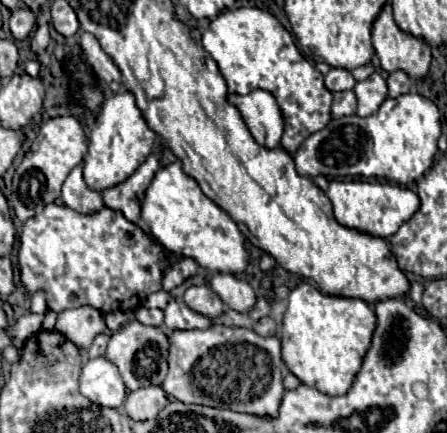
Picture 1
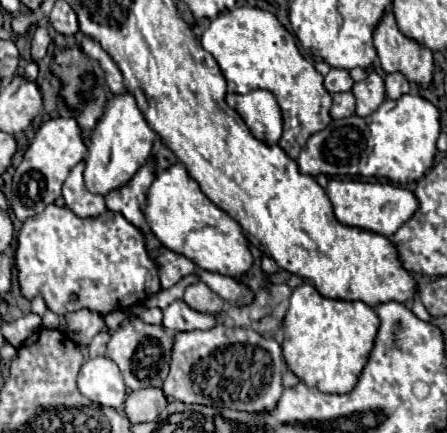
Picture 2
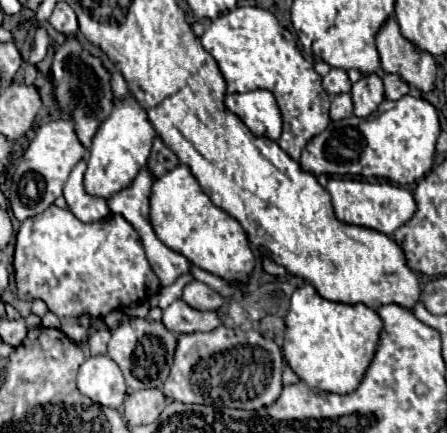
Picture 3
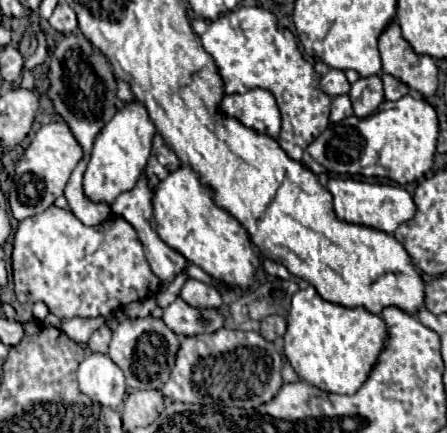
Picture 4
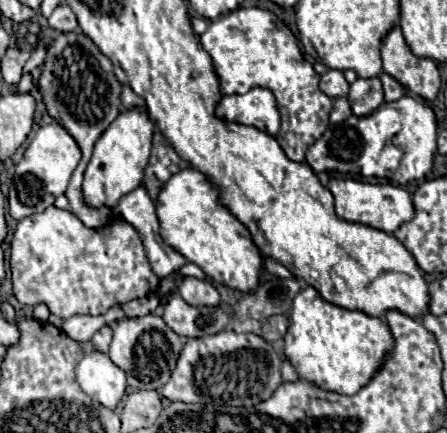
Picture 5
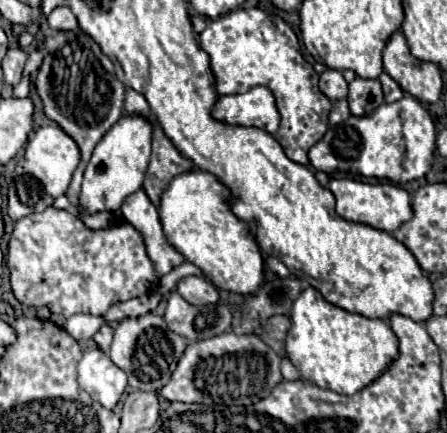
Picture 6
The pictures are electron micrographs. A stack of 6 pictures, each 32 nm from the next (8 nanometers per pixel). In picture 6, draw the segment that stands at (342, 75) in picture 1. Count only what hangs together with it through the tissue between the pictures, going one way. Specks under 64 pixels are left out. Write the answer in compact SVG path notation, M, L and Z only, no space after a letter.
M328 68L324 74L320 74L320 92L330 100L344 100L348 94L348 82L344 80L342 72Z

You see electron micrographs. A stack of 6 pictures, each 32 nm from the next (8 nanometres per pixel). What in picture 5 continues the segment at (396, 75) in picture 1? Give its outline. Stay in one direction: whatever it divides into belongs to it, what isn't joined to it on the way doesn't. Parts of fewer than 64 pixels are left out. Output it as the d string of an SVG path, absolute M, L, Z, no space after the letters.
M382 72L380 74L380 80L382 80L382 86L384 86L384 96L386 96L386 102L394 102L394 100L400 100L404 94L406 94L406 90L392 78L392 76L388 76L386 72Z

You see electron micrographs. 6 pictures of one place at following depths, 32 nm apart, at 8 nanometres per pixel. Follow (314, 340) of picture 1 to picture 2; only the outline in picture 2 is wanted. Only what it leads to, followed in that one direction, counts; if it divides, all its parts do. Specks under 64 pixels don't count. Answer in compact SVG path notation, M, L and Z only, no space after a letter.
M312 284L298 286L284 316L282 354L288 368L308 386L326 394L348 394L356 386L376 340L380 318L364 302L324 298Z

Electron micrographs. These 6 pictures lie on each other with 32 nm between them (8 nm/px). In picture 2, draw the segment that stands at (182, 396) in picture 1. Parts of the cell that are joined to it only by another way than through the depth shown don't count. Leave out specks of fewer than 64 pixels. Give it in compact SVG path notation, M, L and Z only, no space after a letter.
M218 324L206 332L194 330L194 332L178 332L174 336L170 374L164 380L162 390L166 396L184 404L206 404L206 406L218 406L218 408L262 412L262 410L272 410L278 398L282 396L284 368L286 364L282 358L282 350L274 338L264 338L254 330L226 328Z

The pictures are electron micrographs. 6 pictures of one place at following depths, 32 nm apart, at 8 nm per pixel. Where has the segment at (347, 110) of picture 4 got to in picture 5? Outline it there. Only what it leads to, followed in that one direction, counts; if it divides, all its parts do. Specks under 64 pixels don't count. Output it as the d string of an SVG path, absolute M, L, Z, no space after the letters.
M338 98L332 106L332 112L330 112L330 124L338 124L342 120L346 120L348 116L352 116L352 110L350 110L350 104L346 98Z

